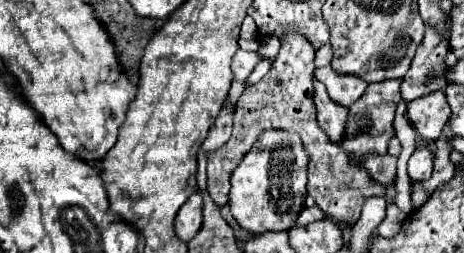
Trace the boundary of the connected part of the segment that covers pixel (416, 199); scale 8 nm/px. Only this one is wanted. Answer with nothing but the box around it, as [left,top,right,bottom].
[411,181,429,209]

